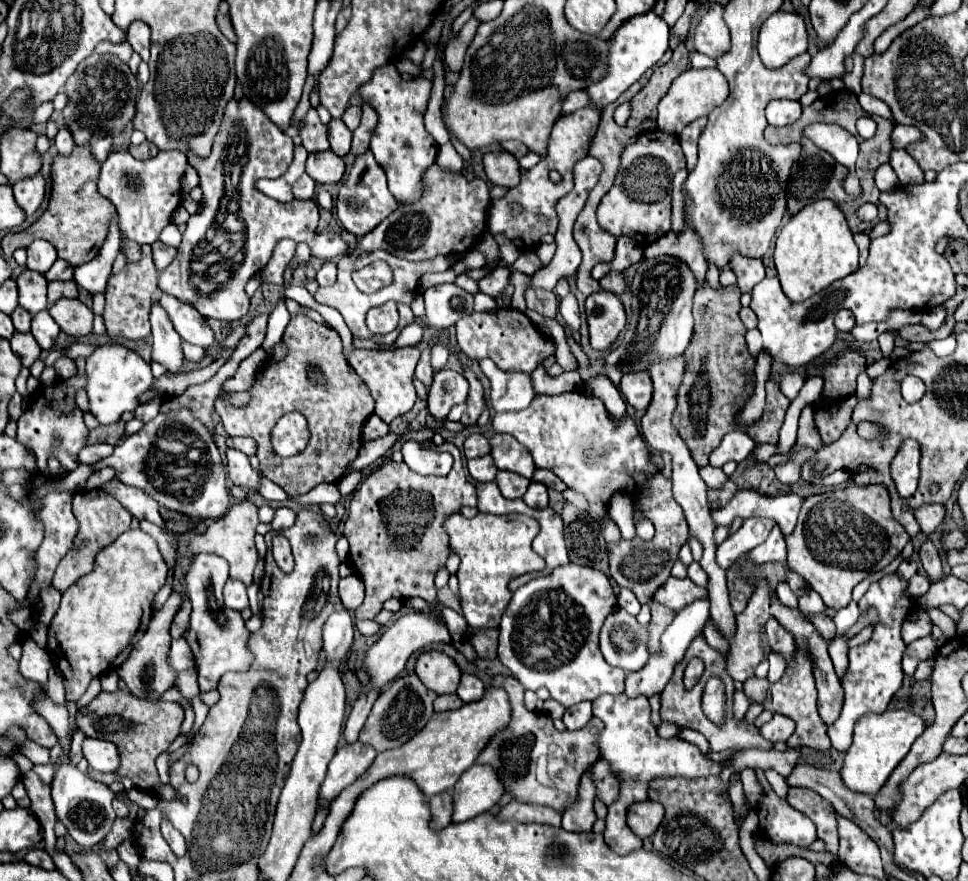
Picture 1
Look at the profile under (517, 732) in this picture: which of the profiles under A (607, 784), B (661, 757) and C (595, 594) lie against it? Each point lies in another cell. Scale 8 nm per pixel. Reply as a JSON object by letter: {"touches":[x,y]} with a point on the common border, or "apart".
{"A":{"touches":[592,763]},"B":{"touches":[598,734]},"C":{"touches":[519,682]}}

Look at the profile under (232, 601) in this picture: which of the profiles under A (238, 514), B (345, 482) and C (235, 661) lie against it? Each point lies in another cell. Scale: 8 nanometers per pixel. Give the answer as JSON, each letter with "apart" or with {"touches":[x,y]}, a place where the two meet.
{"A":{"touches":[239,581]},"B":"apart","C":{"touches":[224,601]}}

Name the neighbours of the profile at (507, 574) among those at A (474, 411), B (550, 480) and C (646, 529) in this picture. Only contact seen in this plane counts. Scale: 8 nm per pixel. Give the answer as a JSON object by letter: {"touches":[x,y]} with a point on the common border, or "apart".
{"A":"apart","B":"apart","C":"apart"}

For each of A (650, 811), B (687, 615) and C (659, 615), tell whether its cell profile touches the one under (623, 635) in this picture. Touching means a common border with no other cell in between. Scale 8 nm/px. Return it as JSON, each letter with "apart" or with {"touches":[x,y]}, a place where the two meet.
{"A":"apart","B":{"touches":[641,666]},"C":{"touches":[647,639]}}

